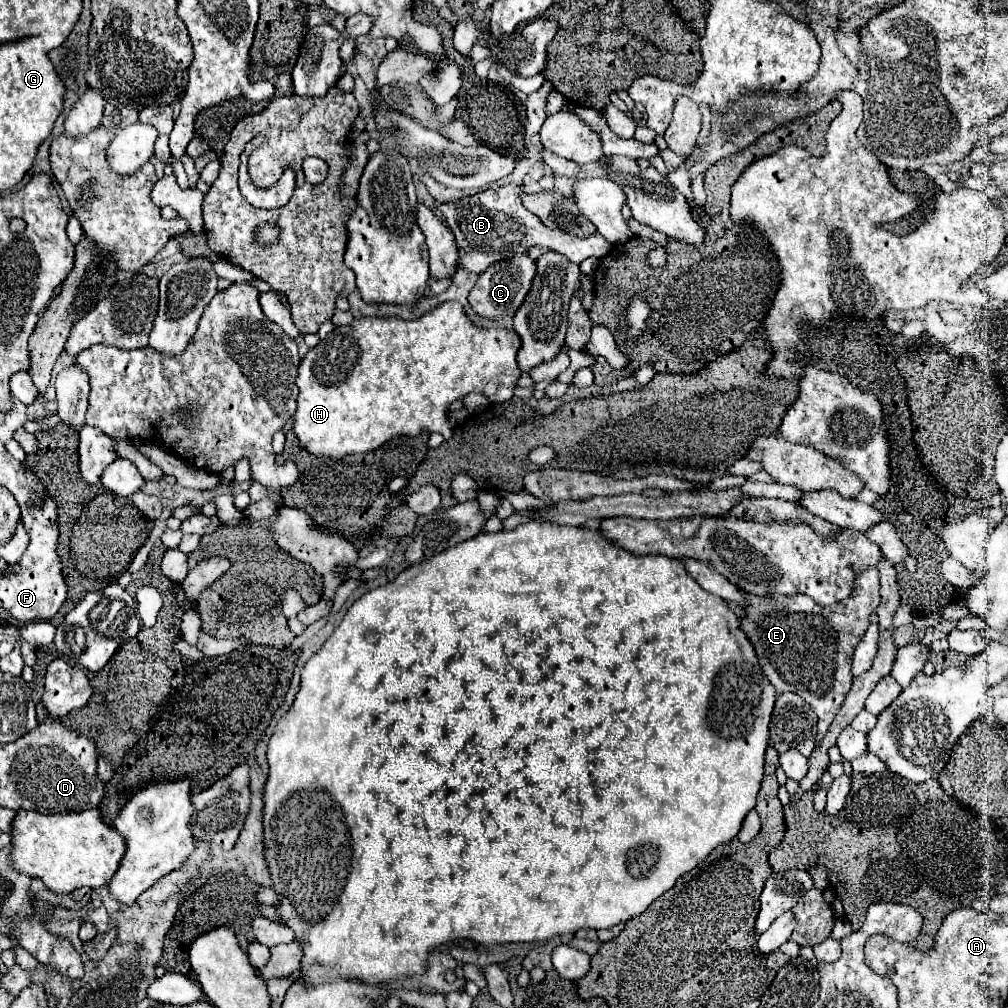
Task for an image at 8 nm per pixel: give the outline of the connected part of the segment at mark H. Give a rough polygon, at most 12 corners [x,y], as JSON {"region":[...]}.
{"region":[[458,302],[362,318],[300,362],[312,456],[452,436],[454,400],[514,396],[514,330]]}

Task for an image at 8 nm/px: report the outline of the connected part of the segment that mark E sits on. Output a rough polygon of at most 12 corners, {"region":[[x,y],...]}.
{"region":[[878,570],[830,608],[746,594],[740,628],[778,694],[826,734],[846,694]]}

